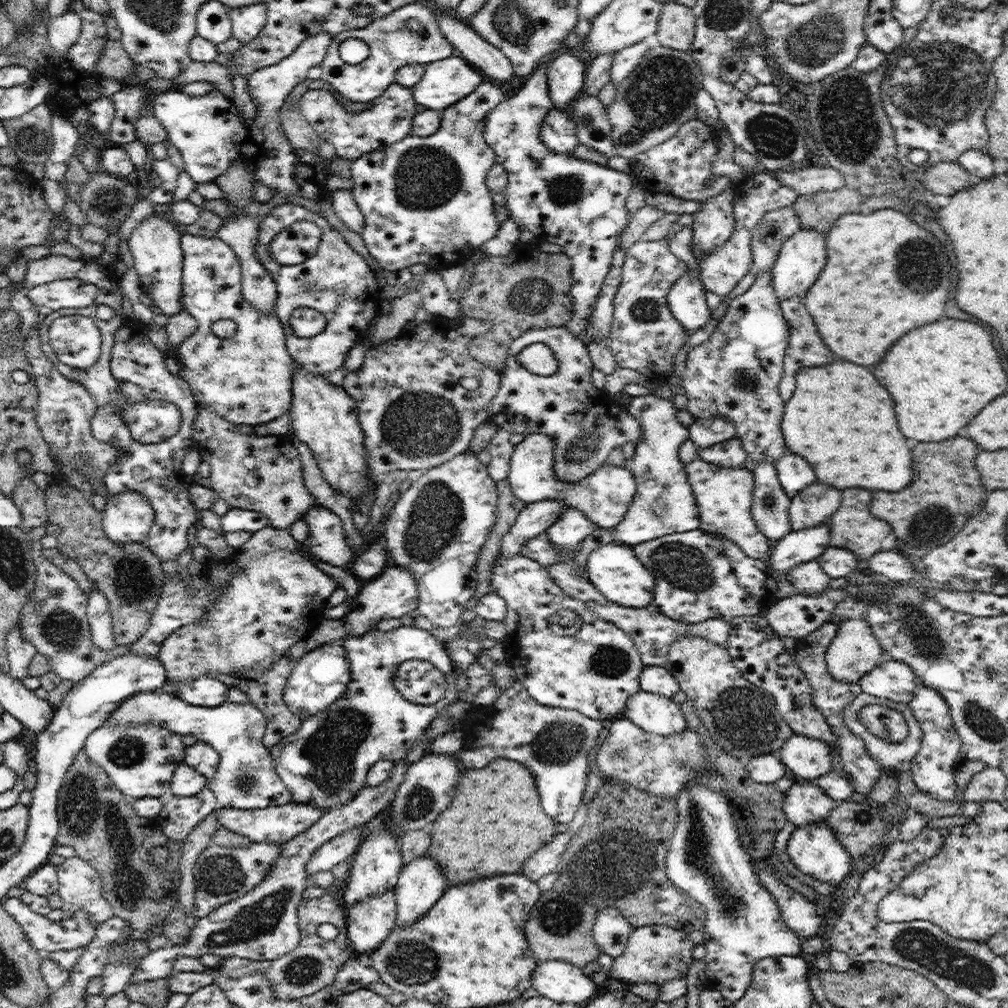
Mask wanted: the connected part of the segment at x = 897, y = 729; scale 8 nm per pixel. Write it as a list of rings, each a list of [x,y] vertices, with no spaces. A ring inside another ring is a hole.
[[[879,701],[862,708],[858,720],[873,735],[890,743],[904,740],[909,733],[904,715]]]

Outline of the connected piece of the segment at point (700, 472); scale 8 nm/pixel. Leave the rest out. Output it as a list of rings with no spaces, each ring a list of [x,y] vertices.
[[[697,457],[686,463],[686,476],[697,501],[700,528],[709,533],[726,535],[750,558],[768,561],[772,548],[767,536],[758,530],[751,512],[755,482],[750,465],[740,468],[722,467]]]

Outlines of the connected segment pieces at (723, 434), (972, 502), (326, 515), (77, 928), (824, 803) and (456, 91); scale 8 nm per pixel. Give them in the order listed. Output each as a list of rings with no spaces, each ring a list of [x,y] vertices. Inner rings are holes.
[[[722,415],[696,419],[687,430],[696,447],[710,447],[736,437],[734,424]]]
[[[956,436],[942,442],[920,442],[912,450],[914,480],[900,492],[872,492],[872,512],[886,520],[894,534],[910,546],[934,548],[948,543],[965,522],[976,515],[986,503],[988,490],[980,482],[976,470],[976,442]]]
[[[316,504],[304,512],[301,519],[308,524],[308,539],[302,546],[312,557],[344,567],[356,556],[348,543],[344,522],[334,512]]]
[[[6,897],[1,902],[1,905],[16,920],[16,923],[20,924],[24,934],[30,940],[30,944],[42,954],[49,954],[57,950],[74,950],[74,948],[80,948],[80,946],[87,946],[94,938],[95,930],[98,926],[90,923],[89,917],[83,911],[78,912],[73,918],[64,918],[59,922],[51,922],[47,917],[32,912],[20,897]]]
[[[798,779],[784,793],[784,812],[796,827],[806,823],[829,824],[830,811],[836,804],[818,785],[804,781],[800,784]]]
[[[454,54],[427,64],[424,76],[412,86],[417,104],[442,112],[474,92],[486,78],[472,64]]]

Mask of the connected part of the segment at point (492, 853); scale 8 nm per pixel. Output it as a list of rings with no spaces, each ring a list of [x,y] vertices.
[[[494,759],[486,768],[460,772],[454,802],[434,820],[430,854],[440,864],[450,884],[522,872],[532,852],[552,840],[556,822],[544,814],[536,782],[525,764]]]

